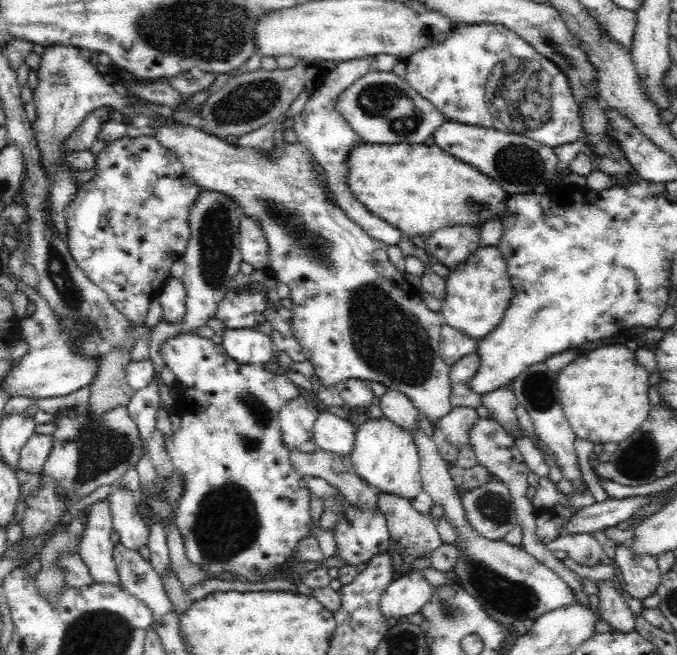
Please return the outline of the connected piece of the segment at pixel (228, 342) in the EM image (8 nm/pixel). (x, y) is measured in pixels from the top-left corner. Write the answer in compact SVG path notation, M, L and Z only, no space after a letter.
M226 328L222 335L222 345L228 356L240 364L261 366L277 355L273 341L266 333L247 328Z

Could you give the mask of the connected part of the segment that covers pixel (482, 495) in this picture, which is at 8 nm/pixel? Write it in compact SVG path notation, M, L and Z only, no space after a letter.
M500 480L467 490L461 503L470 529L486 540L502 541L517 525L512 495Z

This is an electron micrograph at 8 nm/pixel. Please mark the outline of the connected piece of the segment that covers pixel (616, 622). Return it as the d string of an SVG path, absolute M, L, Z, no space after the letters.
M609 581L598 583L599 616L608 624L610 630L628 633L634 630L632 612L621 594Z

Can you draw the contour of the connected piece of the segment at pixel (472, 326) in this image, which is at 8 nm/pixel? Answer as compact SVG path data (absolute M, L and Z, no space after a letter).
M485 245L475 248L461 263L448 269L448 274L443 278L443 297L438 313L448 326L478 340L486 336L487 332L490 332L500 322L511 297L511 284L508 280L504 259L500 256L496 246Z

